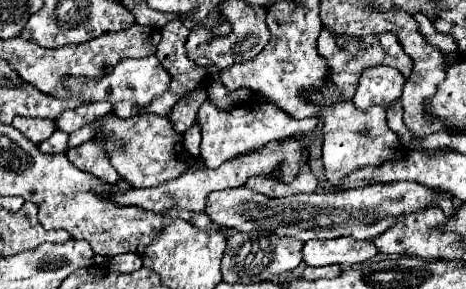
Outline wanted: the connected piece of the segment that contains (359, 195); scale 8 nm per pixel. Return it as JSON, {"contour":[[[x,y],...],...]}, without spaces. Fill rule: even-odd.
{"contour":[[[412,181],[378,183],[378,185],[368,185],[366,189],[350,189],[350,191],[294,195],[288,199],[270,199],[242,185],[238,189],[224,189],[218,193],[210,193],[204,211],[222,229],[236,229],[244,233],[256,229],[280,237],[294,237],[300,241],[334,239],[340,235],[350,235],[354,239],[368,241],[380,235],[382,231],[386,231],[394,221],[392,217],[398,217],[402,213],[412,213],[414,209],[424,209],[430,203],[436,203],[436,193],[432,193],[426,185]]]}

